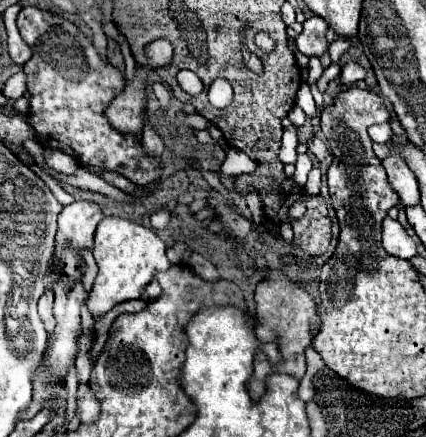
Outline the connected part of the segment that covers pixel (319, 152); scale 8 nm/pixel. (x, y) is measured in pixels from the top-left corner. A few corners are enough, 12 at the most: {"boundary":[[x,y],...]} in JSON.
{"boundary":[[314,135],[306,141],[310,153],[316,159],[324,159],[328,155],[326,145]]}

